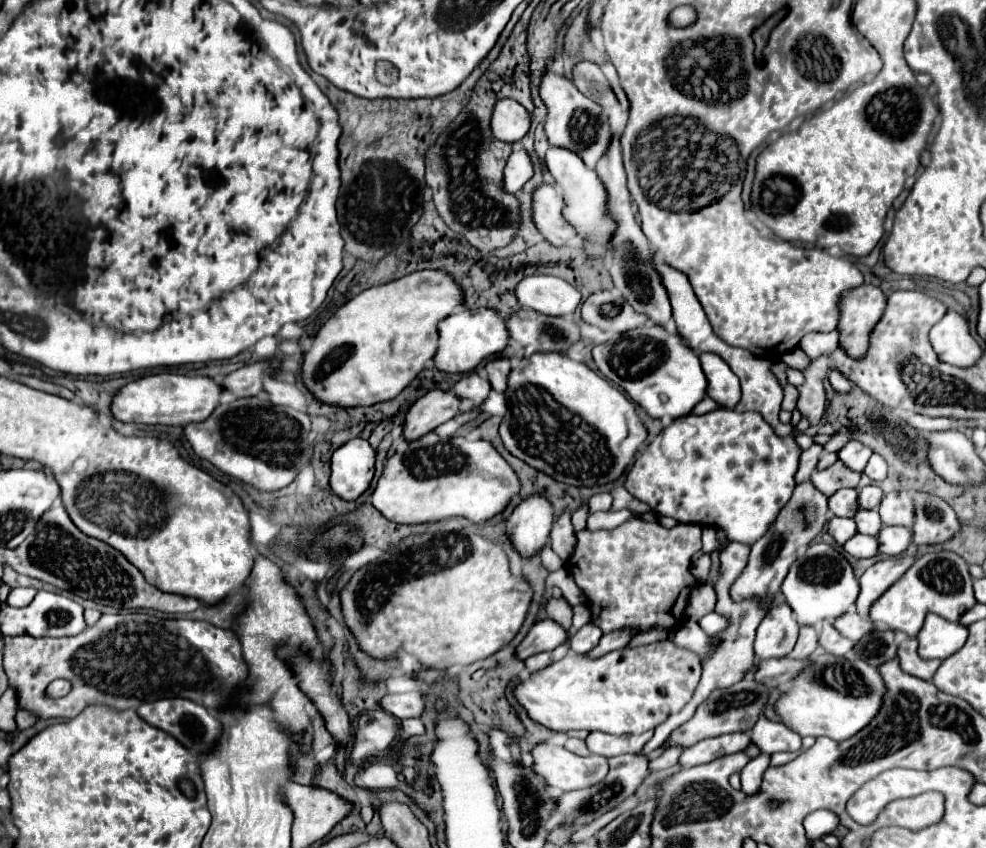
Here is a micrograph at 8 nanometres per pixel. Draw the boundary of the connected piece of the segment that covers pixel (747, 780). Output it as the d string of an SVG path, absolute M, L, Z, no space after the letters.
M761 753L758 757L751 760L751 763L741 771L741 783L743 783L743 791L747 795L753 795L757 793L757 789L761 787L761 779L763 779L763 773L765 769L769 767L770 755Z

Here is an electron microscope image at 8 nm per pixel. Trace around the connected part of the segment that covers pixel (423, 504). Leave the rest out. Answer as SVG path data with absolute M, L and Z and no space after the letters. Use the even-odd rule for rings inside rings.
M427 433L409 443L405 453L395 453L387 457L383 475L371 493L371 505L393 523L431 523L447 517L467 517L473 523L481 523L497 513L501 513L509 499L519 493L519 479L507 461L495 451L495 447L483 439L471 441L465 437L439 439L435 433Z

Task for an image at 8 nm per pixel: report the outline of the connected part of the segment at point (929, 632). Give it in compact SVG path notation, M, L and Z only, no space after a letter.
M929 613L923 629L917 635L917 641L919 641L919 657L945 659L965 645L967 627Z

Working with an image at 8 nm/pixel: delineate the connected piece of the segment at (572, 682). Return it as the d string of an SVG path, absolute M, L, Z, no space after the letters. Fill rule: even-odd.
M657 641L639 647L623 647L605 653L603 657L597 659L569 651L561 661L547 665L537 673L525 675L525 679L521 679L515 685L513 695L533 721L553 731L587 729L587 731L623 735L623 733L645 733L649 729L655 729L671 713L681 711L685 703L689 703L689 699L693 697L699 679L701 679L701 661L695 653L673 645L673 641Z

